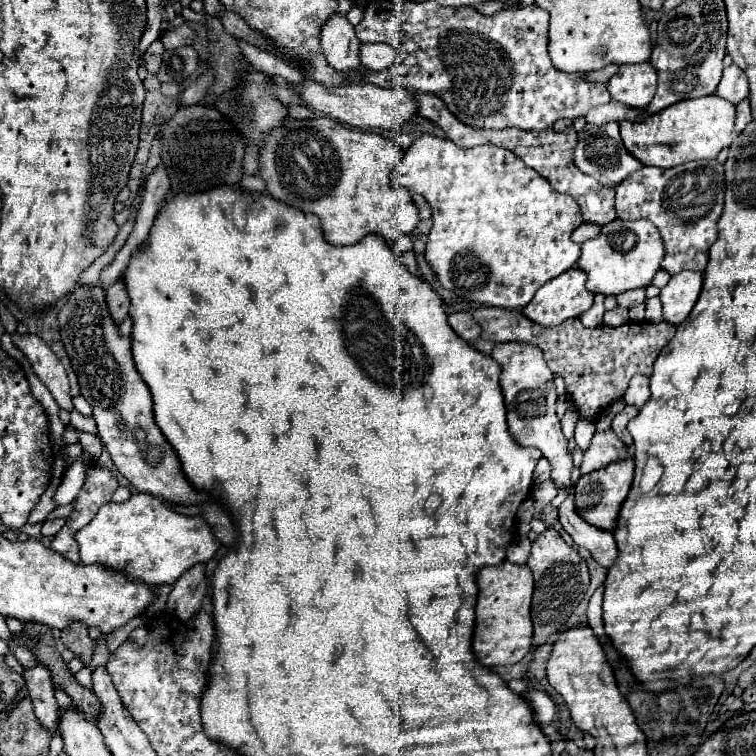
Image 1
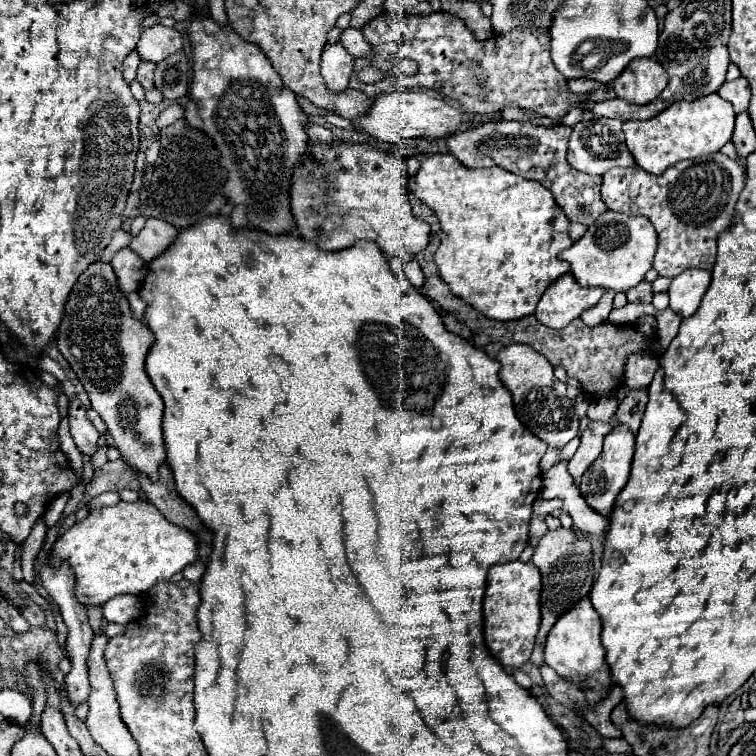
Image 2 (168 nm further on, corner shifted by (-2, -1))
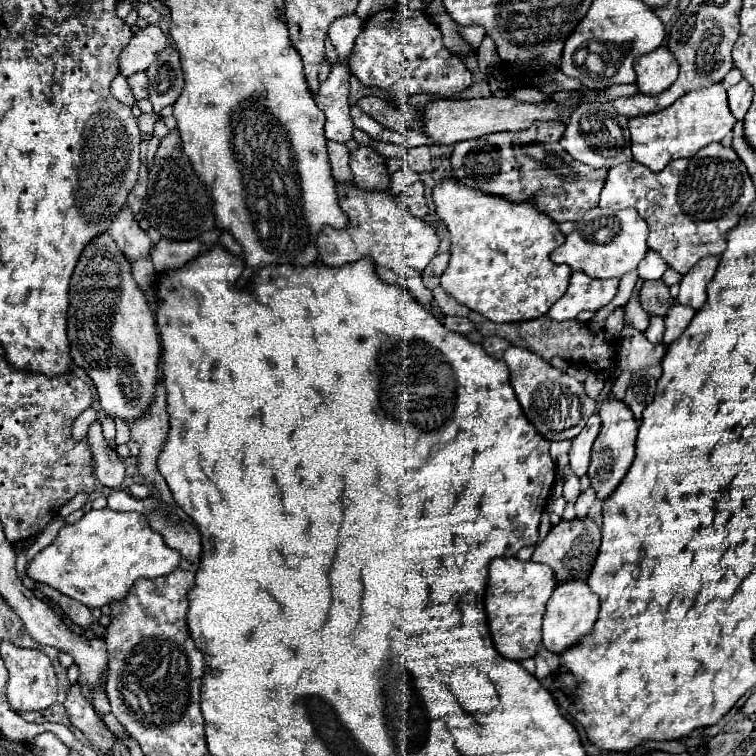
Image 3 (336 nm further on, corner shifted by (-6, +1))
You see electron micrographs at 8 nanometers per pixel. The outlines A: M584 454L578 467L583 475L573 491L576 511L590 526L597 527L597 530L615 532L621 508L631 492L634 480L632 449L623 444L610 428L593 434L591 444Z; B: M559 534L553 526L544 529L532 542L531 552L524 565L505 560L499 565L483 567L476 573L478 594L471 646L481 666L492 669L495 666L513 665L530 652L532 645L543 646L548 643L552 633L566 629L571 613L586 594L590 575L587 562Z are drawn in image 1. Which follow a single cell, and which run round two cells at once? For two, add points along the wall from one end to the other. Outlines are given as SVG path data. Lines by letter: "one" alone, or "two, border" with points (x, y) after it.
A: two, border (630, 457), (616, 460), (583, 475)
B: two, border (526, 563), (533, 579), (533, 590), (529, 608), (533, 629), (532, 644)

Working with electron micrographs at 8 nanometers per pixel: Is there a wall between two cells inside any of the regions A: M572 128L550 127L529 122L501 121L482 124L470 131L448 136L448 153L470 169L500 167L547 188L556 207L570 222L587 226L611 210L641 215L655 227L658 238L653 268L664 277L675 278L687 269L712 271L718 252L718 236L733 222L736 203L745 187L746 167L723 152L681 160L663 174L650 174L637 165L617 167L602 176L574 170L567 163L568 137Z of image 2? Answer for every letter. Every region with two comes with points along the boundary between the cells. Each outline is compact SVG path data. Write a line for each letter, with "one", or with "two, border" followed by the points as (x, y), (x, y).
A: two, border (602, 176), (599, 195), (608, 209)

